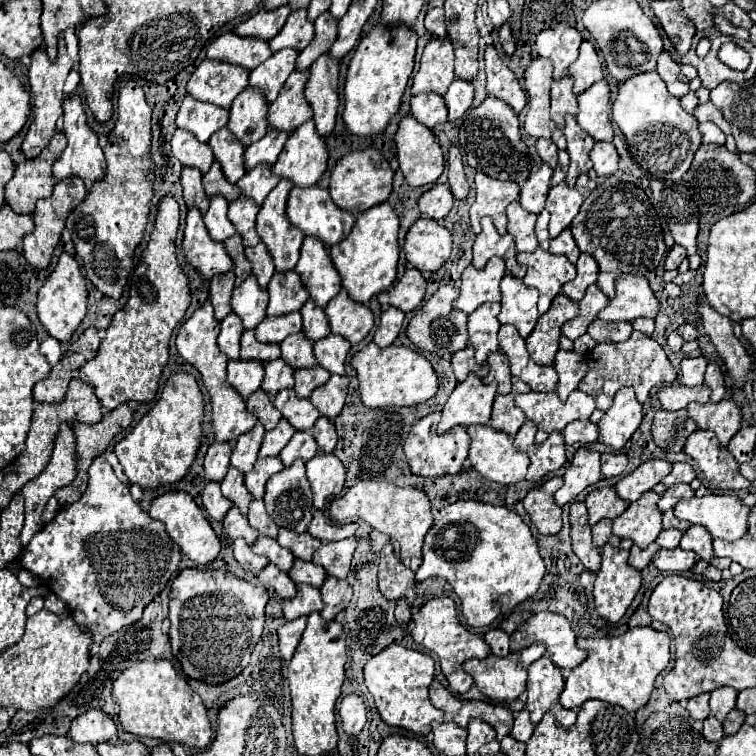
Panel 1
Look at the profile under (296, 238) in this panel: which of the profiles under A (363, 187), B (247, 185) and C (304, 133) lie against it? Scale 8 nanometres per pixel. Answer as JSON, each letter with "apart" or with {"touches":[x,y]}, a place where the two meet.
{"A":"apart","B":{"touches":[270,191]},"C":{"touches":[288,178]}}

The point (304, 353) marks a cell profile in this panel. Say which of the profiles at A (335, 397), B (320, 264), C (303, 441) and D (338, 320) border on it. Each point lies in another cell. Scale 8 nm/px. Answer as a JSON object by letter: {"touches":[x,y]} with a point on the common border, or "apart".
{"A":"apart","B":"apart","C":"apart","D":"apart"}

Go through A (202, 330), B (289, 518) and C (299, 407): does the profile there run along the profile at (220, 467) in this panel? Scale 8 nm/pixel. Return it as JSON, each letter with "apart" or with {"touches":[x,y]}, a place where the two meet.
{"A":{"touches":[224,441]},"B":"apart","C":"apart"}

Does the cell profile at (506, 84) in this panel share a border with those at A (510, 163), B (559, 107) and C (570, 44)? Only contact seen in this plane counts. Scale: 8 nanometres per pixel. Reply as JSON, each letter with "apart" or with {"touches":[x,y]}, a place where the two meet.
{"A":{"touches":[504,102]},"B":"apart","C":"apart"}

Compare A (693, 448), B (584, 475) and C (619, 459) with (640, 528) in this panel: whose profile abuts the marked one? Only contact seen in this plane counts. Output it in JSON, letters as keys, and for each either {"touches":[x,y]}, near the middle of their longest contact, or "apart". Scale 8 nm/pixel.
{"A":"apart","B":"apart","C":"apart"}

